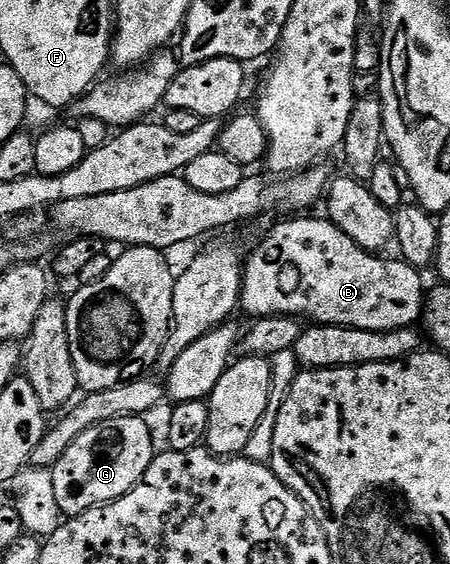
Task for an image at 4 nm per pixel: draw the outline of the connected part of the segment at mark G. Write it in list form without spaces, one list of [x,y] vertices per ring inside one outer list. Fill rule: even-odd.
[[[140,416],[112,418],[100,426],[92,426],[92,430],[84,430],[84,434],[80,434],[80,438],[76,438],[76,442],[72,442],[68,450],[64,450],[64,458],[56,461],[52,469],[56,501],[59,502],[59,510],[63,517],[79,516],[88,510],[99,508],[101,504],[111,504],[140,483],[142,475],[146,473],[156,455],[154,436],[146,422]]]

